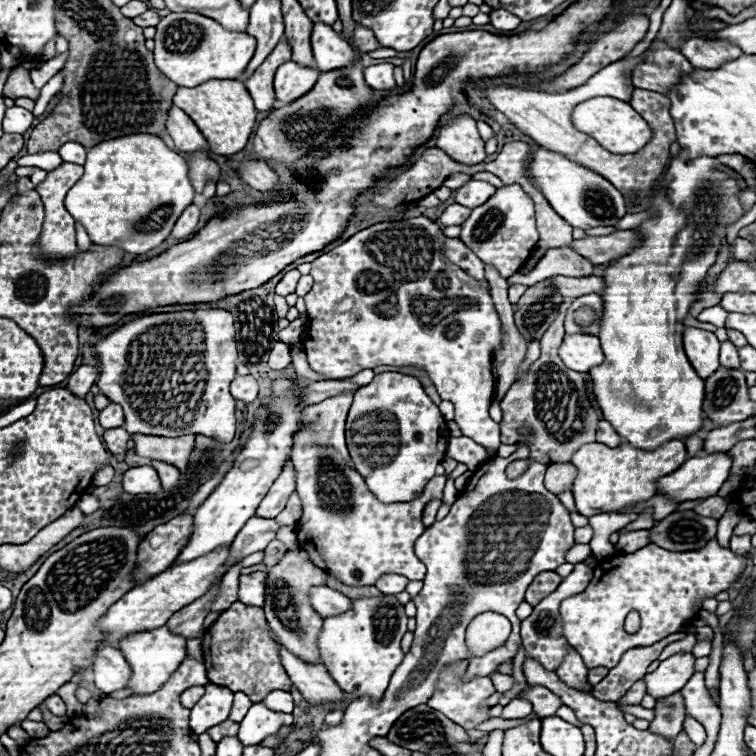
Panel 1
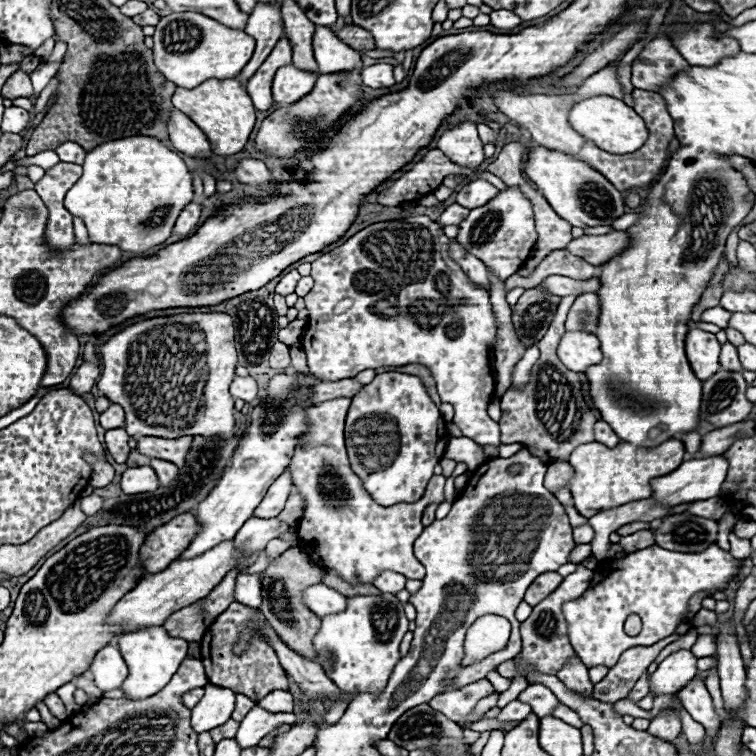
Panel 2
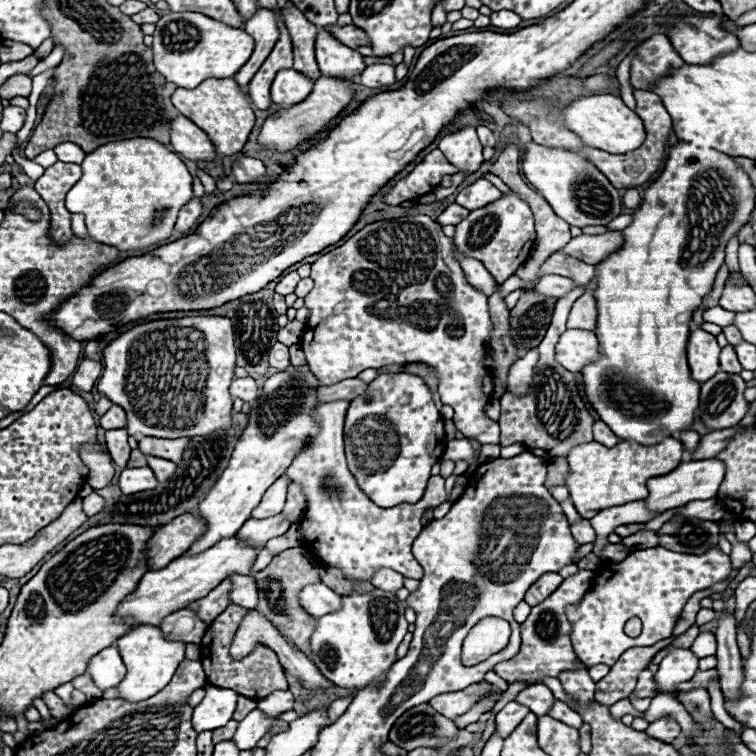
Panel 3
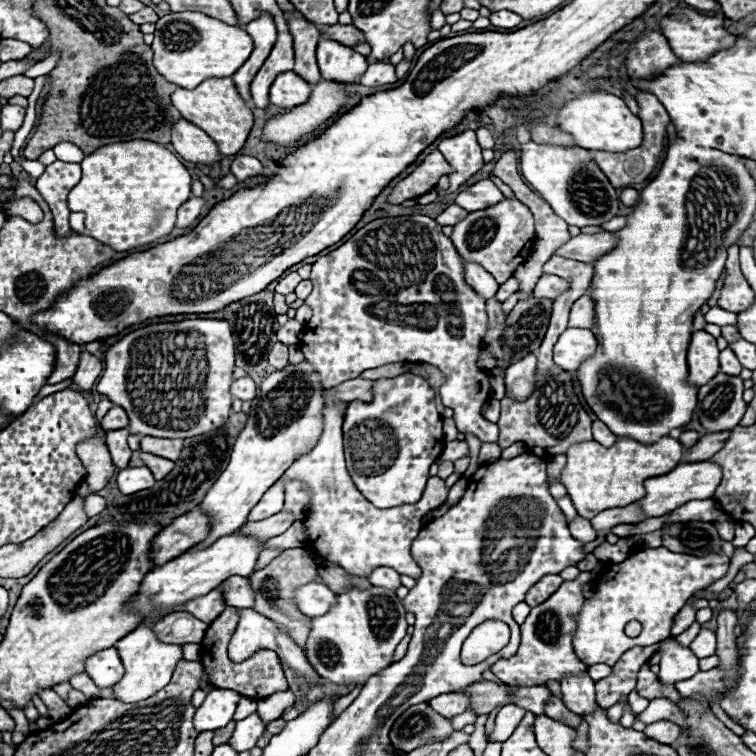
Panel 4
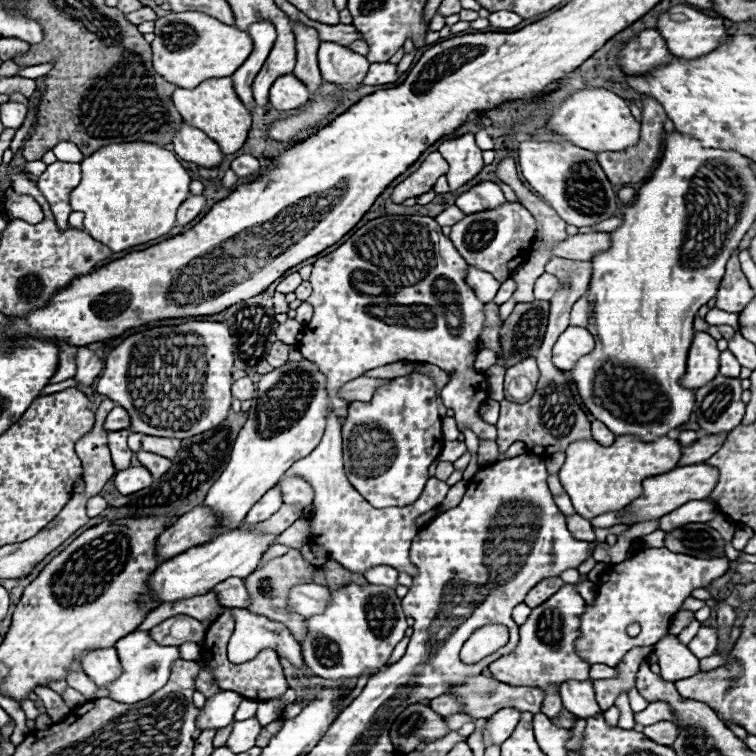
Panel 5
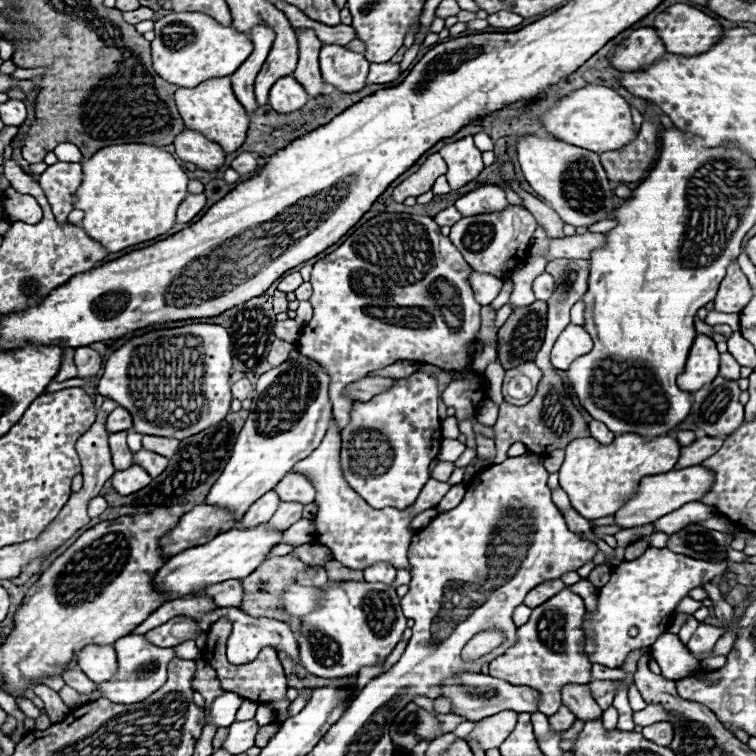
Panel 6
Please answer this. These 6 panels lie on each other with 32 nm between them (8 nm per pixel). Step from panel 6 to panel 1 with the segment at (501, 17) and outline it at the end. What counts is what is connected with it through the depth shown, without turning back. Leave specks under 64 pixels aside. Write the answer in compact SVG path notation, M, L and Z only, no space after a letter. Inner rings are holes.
M492 10L490 12L490 22L494 28L498 30L514 30L522 20L516 18L512 12L508 10Z

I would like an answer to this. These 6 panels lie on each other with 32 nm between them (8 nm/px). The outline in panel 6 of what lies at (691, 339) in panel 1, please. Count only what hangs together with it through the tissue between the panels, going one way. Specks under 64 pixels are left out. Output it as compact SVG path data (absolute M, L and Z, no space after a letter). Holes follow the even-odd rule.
M698 334L688 354L684 372L678 378L678 386L688 392L700 390L700 386L706 386L718 376L718 362L720 354L716 350L716 342L704 334Z

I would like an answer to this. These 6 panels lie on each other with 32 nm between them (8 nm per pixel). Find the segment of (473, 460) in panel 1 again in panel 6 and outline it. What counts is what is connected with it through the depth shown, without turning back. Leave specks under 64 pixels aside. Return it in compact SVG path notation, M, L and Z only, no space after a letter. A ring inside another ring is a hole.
M444 438L442 440L442 448L440 448L440 454L436 456L440 462L456 462L458 456L466 450L466 444L458 442L458 440L450 440L450 438Z

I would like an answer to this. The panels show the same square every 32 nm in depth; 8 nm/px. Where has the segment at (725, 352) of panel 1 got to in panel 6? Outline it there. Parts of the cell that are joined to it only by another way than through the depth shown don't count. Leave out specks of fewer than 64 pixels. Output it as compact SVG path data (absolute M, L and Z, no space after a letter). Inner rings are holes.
M726 352L720 356L720 376L722 378L740 378L740 364Z

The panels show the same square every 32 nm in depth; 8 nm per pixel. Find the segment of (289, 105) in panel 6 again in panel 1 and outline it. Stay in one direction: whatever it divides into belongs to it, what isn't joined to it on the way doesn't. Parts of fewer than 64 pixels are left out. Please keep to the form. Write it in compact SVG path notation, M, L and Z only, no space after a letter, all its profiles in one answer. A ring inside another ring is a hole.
M296 62L282 64L276 70L276 78L274 78L276 100L280 100L284 104L294 102L296 98L300 98L308 90L312 90L318 76L320 76L320 72L314 68L302 68Z

